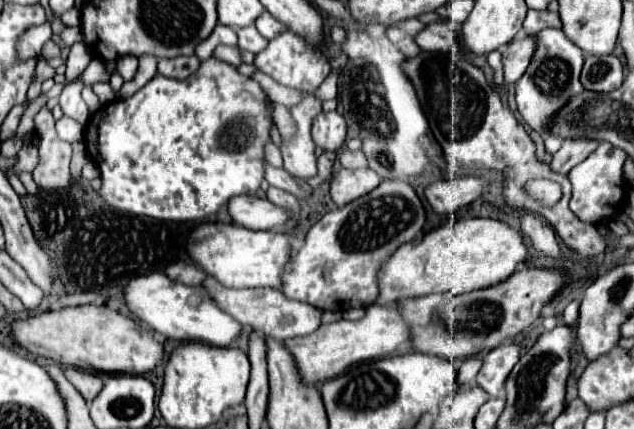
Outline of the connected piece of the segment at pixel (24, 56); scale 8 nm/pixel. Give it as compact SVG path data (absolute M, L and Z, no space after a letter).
M46 21L42 25L34 25L34 27L28 27L20 39L18 39L18 61L28 61L28 59L38 59L40 53L42 53L42 45L50 39L52 35L52 23Z

